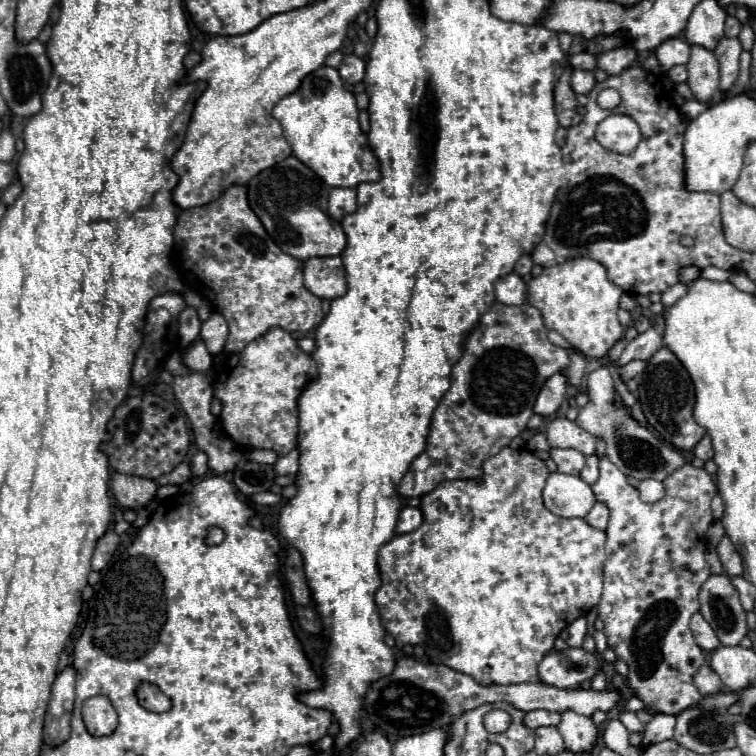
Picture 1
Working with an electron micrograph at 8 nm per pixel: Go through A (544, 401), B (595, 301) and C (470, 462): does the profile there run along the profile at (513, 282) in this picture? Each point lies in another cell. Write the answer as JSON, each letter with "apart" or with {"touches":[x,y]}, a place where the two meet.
{"A":"apart","B":{"touches":[526,291]},"C":{"touches":[509,304]}}

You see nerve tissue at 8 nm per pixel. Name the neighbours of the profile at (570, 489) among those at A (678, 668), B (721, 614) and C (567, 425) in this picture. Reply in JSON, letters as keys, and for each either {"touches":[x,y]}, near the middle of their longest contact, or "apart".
{"A":{"touches":[593,493]},"B":"apart","C":"apart"}

